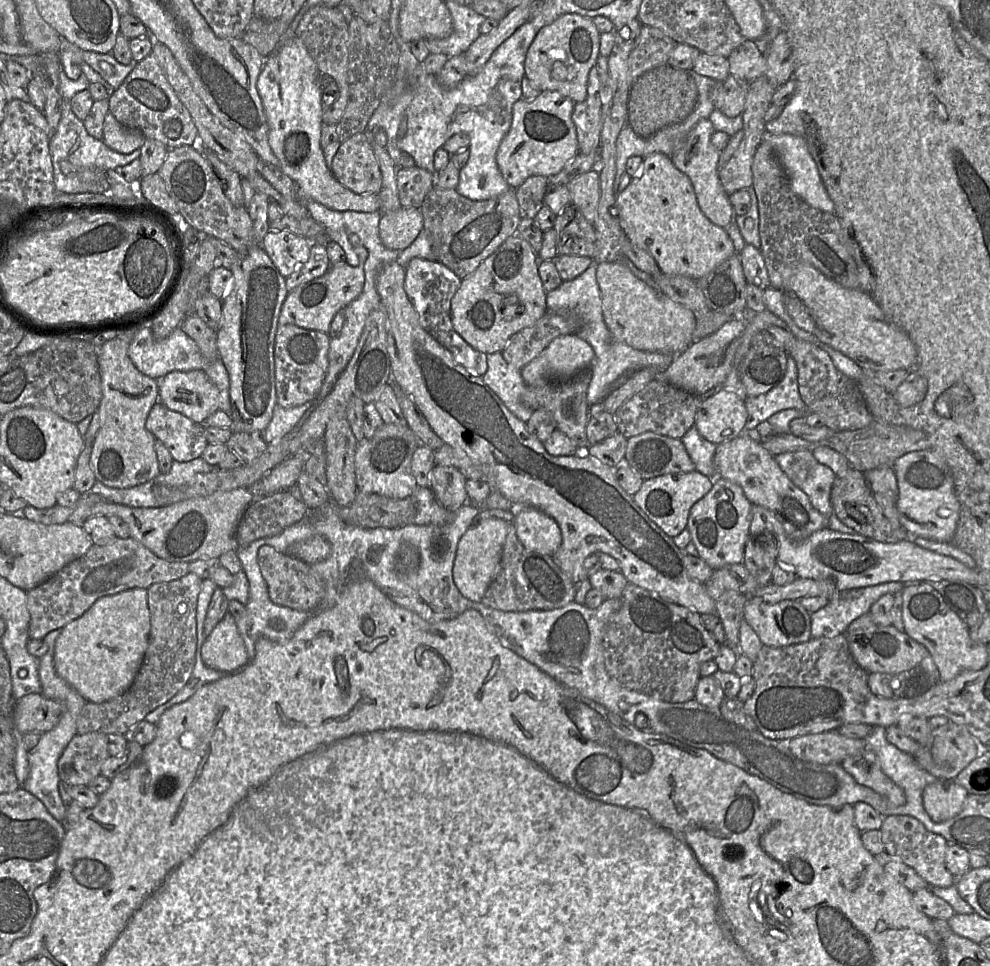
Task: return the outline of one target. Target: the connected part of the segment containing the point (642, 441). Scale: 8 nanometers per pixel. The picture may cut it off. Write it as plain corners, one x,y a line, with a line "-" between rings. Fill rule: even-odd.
653,432
628,438
624,459
644,480
696,470
681,439

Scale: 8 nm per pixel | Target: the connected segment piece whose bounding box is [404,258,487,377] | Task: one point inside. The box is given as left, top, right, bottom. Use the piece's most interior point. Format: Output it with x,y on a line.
430,286

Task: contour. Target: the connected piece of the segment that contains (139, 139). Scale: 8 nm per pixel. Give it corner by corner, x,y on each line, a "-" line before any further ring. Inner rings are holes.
111,113
106,114
103,125
103,142
111,150
120,154
130,154
140,149
145,139
140,131
129,129
120,124

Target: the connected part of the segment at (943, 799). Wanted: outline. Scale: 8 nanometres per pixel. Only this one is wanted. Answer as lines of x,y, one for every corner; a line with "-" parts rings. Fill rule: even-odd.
935,779
923,791
923,806
932,821
941,823
962,811
968,795
954,780

